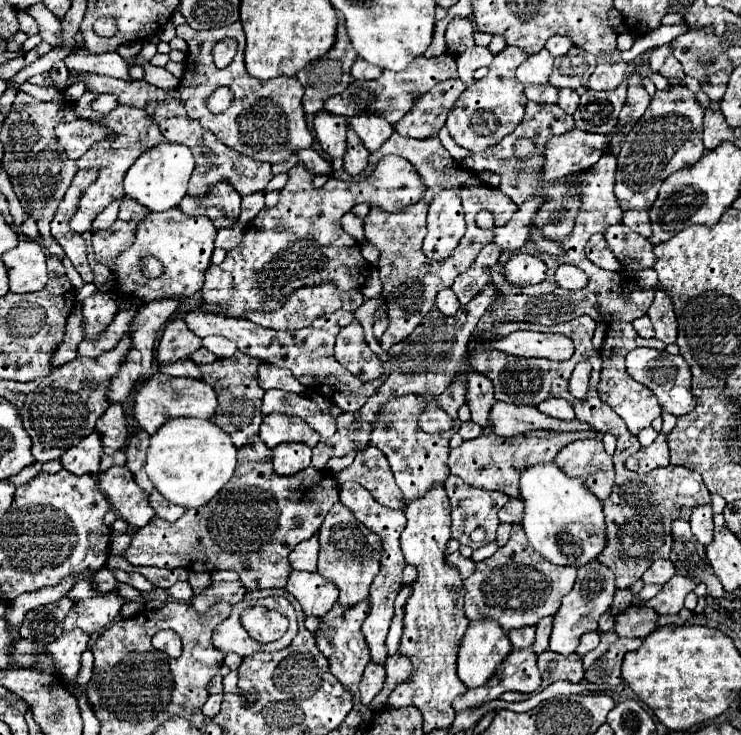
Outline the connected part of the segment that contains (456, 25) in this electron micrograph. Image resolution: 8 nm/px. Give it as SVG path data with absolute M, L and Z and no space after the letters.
M454 17L446 29L446 45L452 55L460 55L462 51L474 47L474 27L468 19Z

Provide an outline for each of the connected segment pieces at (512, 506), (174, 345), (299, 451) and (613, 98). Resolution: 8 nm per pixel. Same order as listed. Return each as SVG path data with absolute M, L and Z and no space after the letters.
M510 499L498 513L502 523L510 523L510 525L520 525L522 523L522 511L524 511L524 503L520 499Z
M172 319L162 331L162 337L156 349L156 359L162 365L174 363L182 357L192 355L200 347L202 347L202 339L194 335L190 329L186 329L184 319Z
M286 441L274 447L272 463L276 473L292 475L306 469L310 465L310 457L312 457L312 449L308 445L298 441Z
M626 83L618 85L612 91L588 91L580 97L576 109L574 125L580 131L588 133L612 133L618 123L618 113L626 99Z

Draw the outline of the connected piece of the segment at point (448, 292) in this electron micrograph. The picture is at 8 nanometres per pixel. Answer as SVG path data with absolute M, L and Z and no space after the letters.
M442 289L436 295L436 307L444 313L444 315L456 315L456 311L460 309L460 301L456 299L452 289Z

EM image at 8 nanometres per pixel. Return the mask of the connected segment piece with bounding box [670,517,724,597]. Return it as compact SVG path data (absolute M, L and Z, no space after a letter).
M672 519L672 553L670 561L676 567L676 573L682 577L692 577L708 587L708 595L722 597L724 589L718 577L712 573L708 565L708 557L704 545L690 531L690 523L686 519Z

